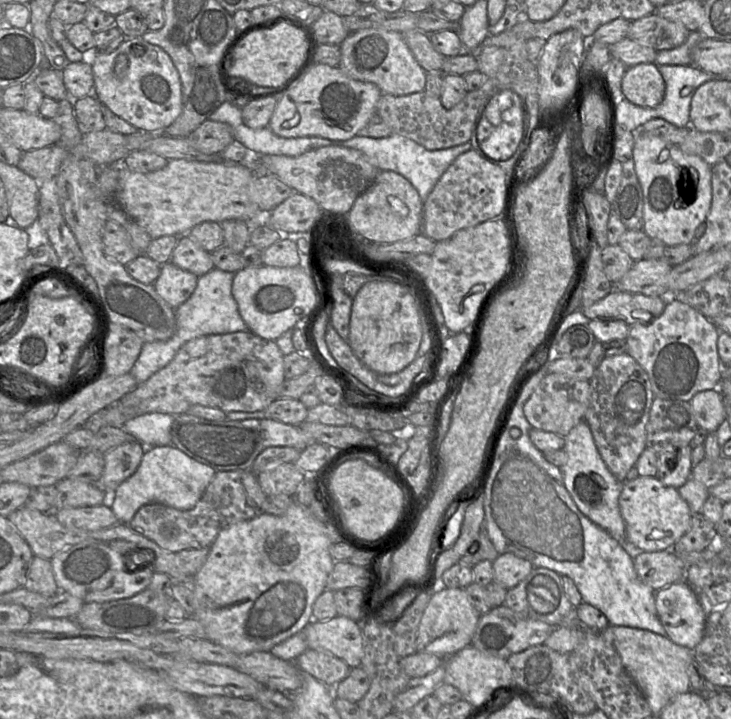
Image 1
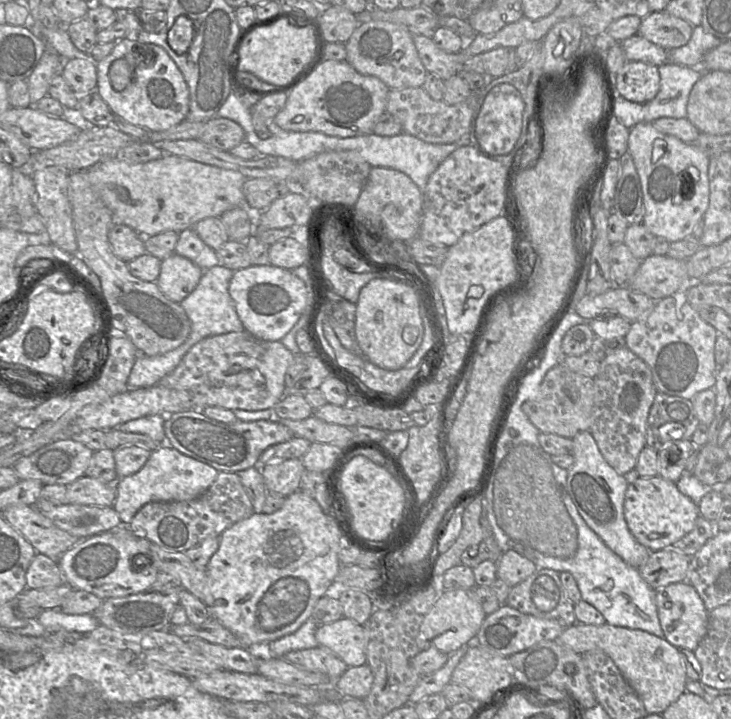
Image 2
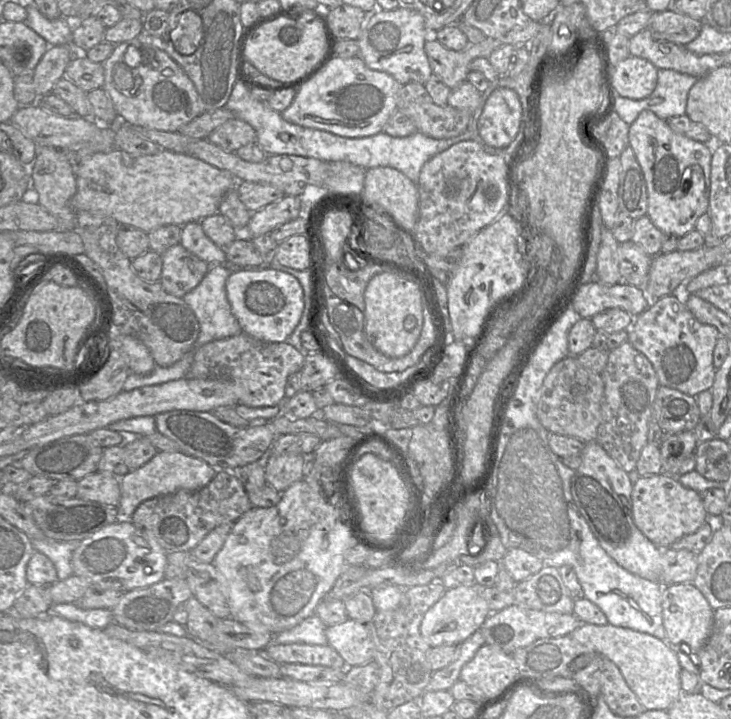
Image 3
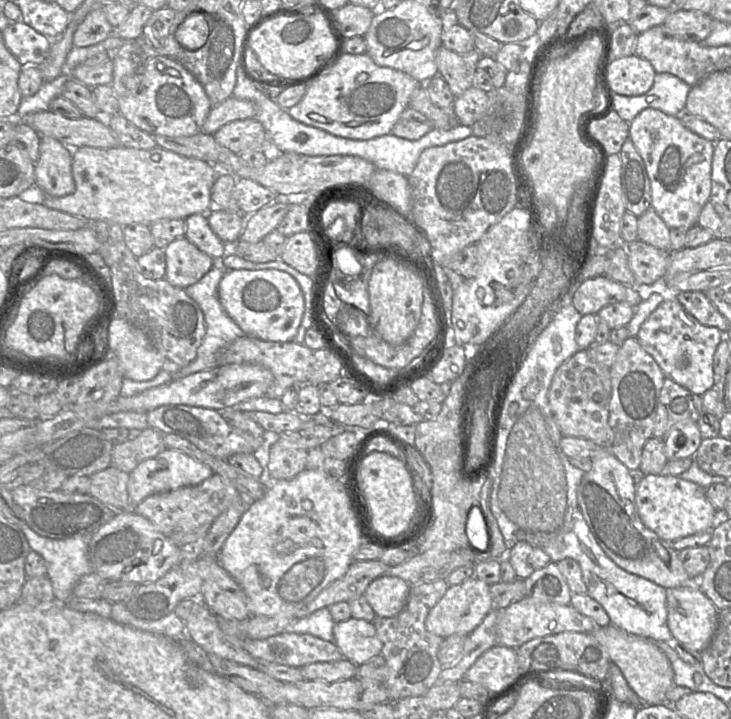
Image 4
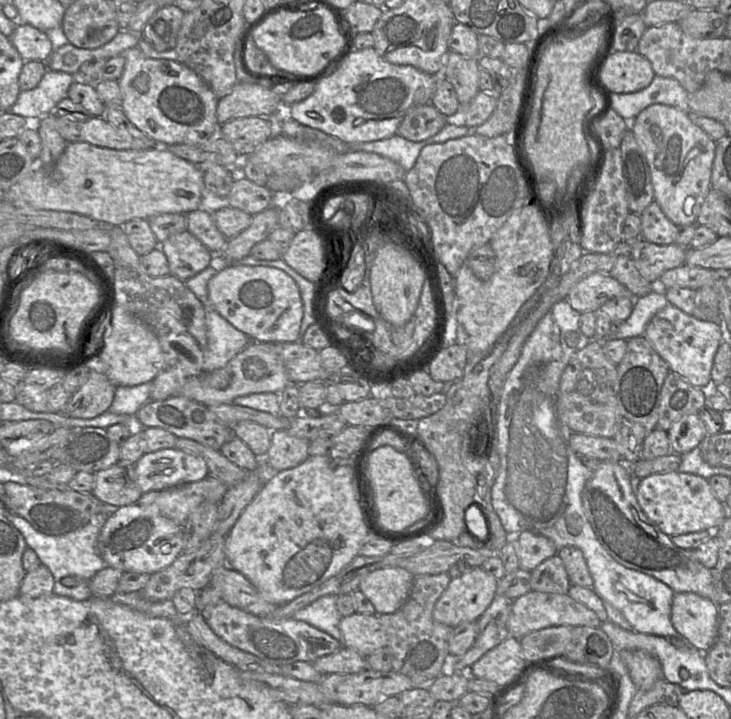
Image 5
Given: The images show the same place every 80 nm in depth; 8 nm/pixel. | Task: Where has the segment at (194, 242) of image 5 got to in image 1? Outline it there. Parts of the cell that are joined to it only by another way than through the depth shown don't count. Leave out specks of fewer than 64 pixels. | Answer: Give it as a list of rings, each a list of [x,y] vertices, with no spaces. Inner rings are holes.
[[[171,261],[161,265],[160,275],[154,282],[156,292],[174,309],[183,304],[194,292],[198,276],[174,265]]]

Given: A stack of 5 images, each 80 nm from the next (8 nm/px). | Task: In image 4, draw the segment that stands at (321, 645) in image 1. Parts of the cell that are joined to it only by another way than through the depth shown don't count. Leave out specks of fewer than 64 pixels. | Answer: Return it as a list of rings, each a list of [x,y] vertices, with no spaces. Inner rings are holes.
[[[350,617],[335,622],[333,636],[343,657],[356,665],[381,654],[382,643],[371,621]]]

